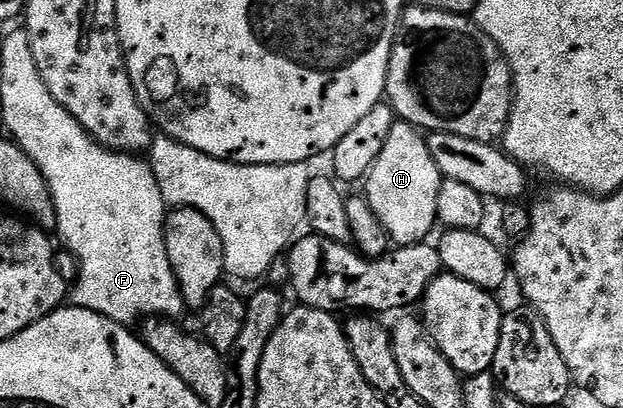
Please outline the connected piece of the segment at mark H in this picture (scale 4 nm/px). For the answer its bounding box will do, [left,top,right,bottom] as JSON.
[363,120,442,246]

